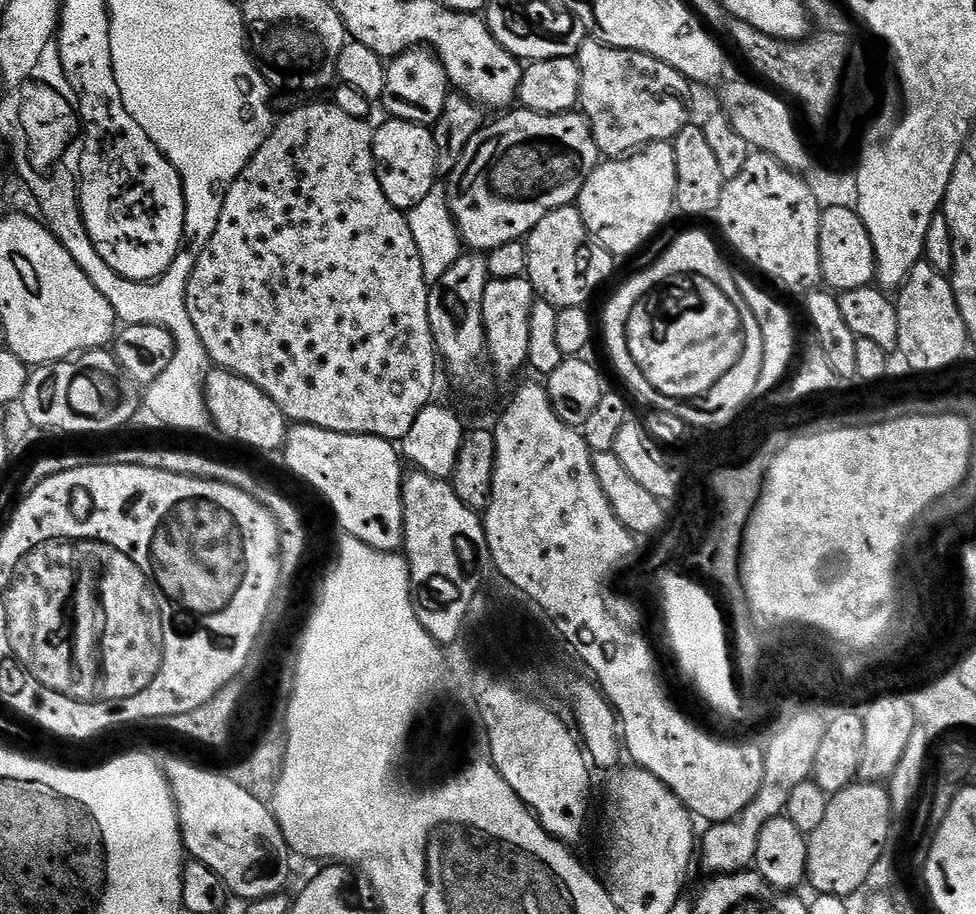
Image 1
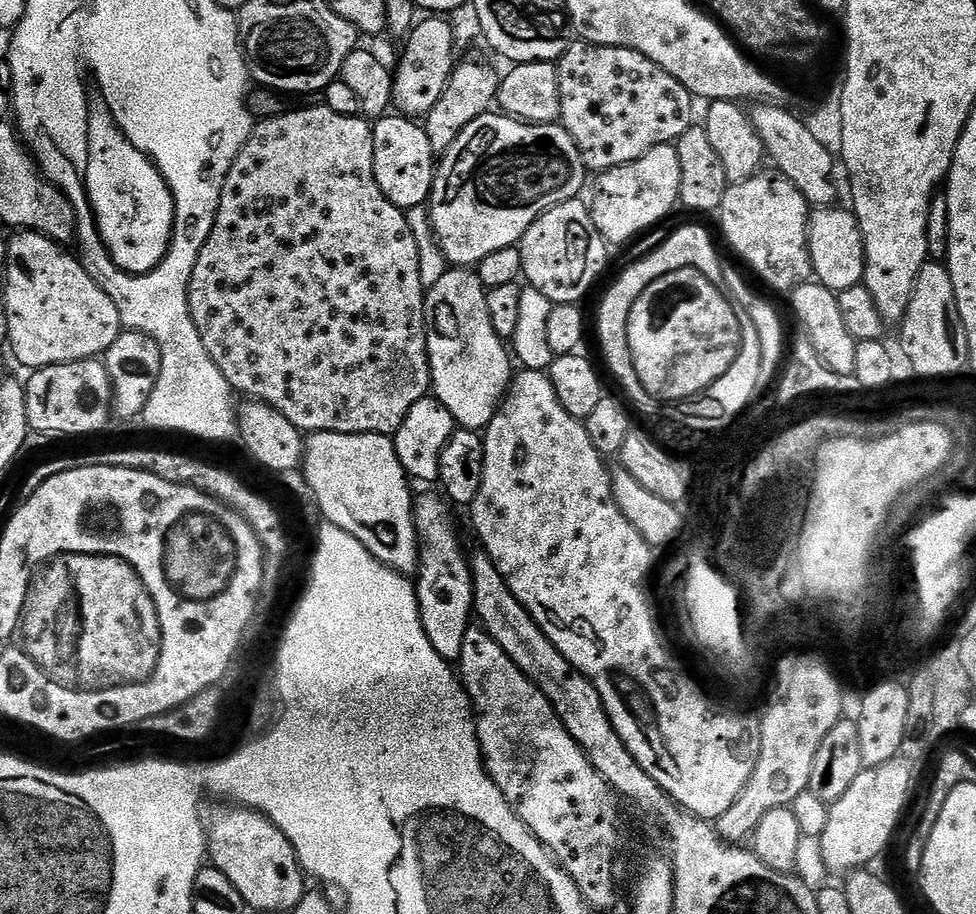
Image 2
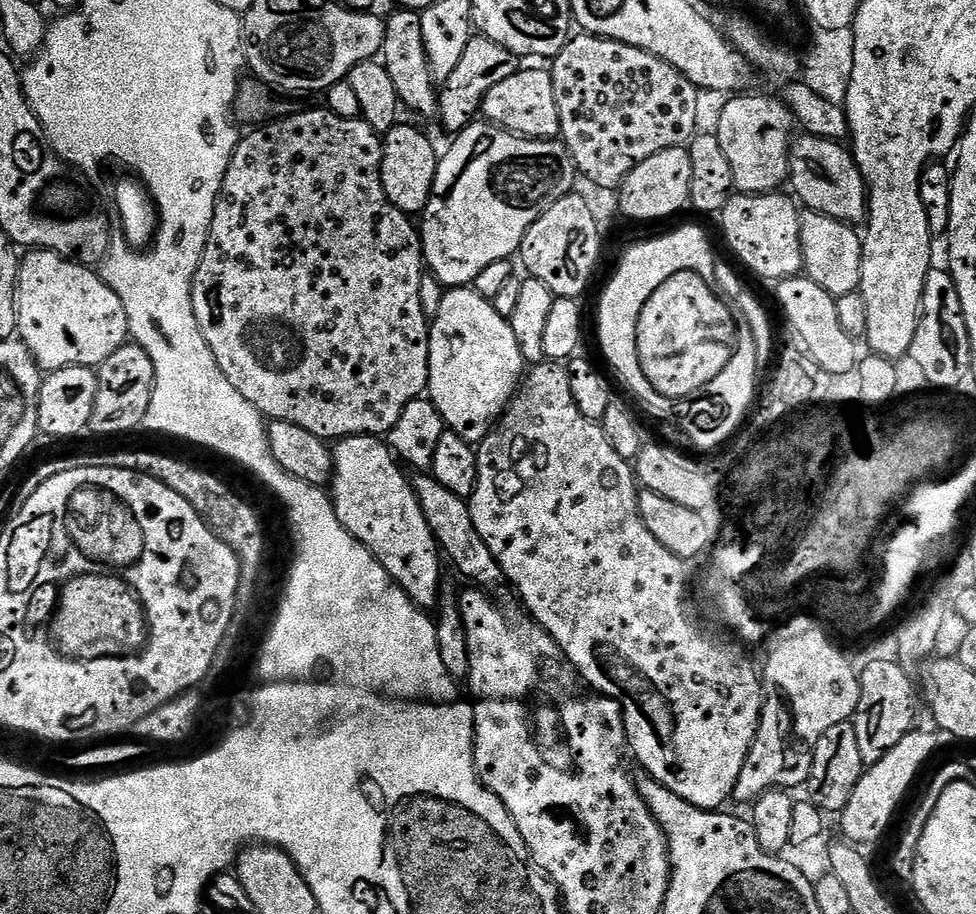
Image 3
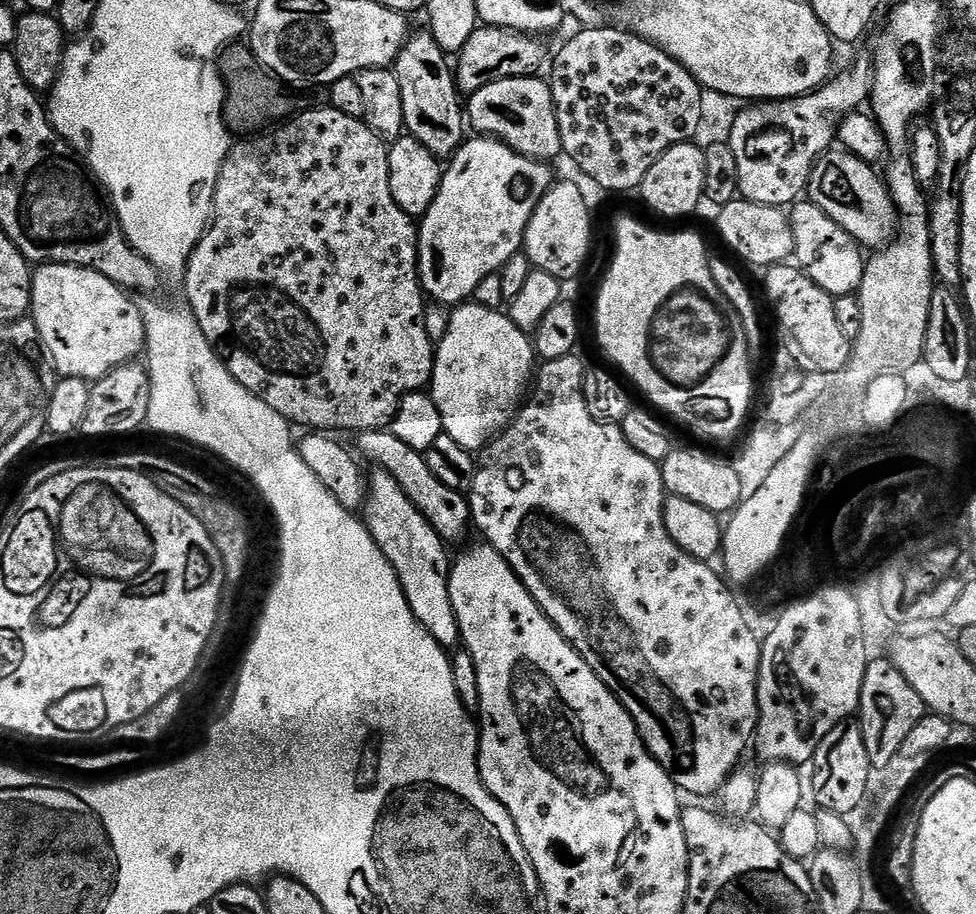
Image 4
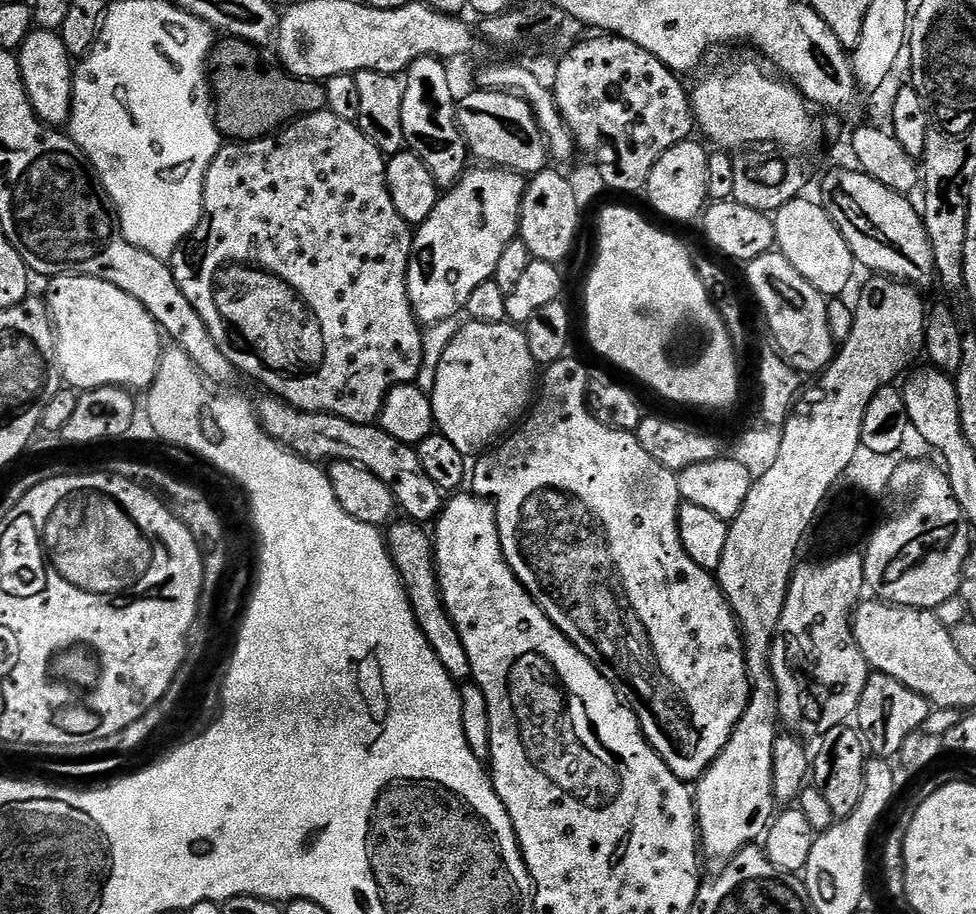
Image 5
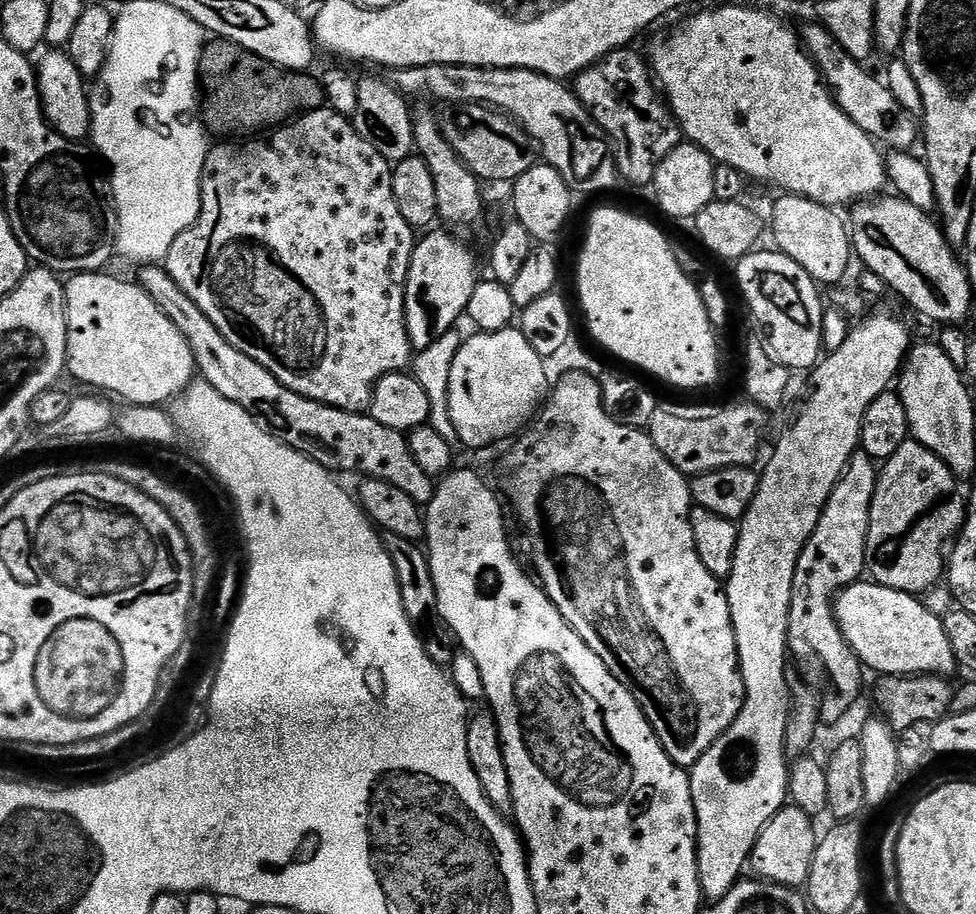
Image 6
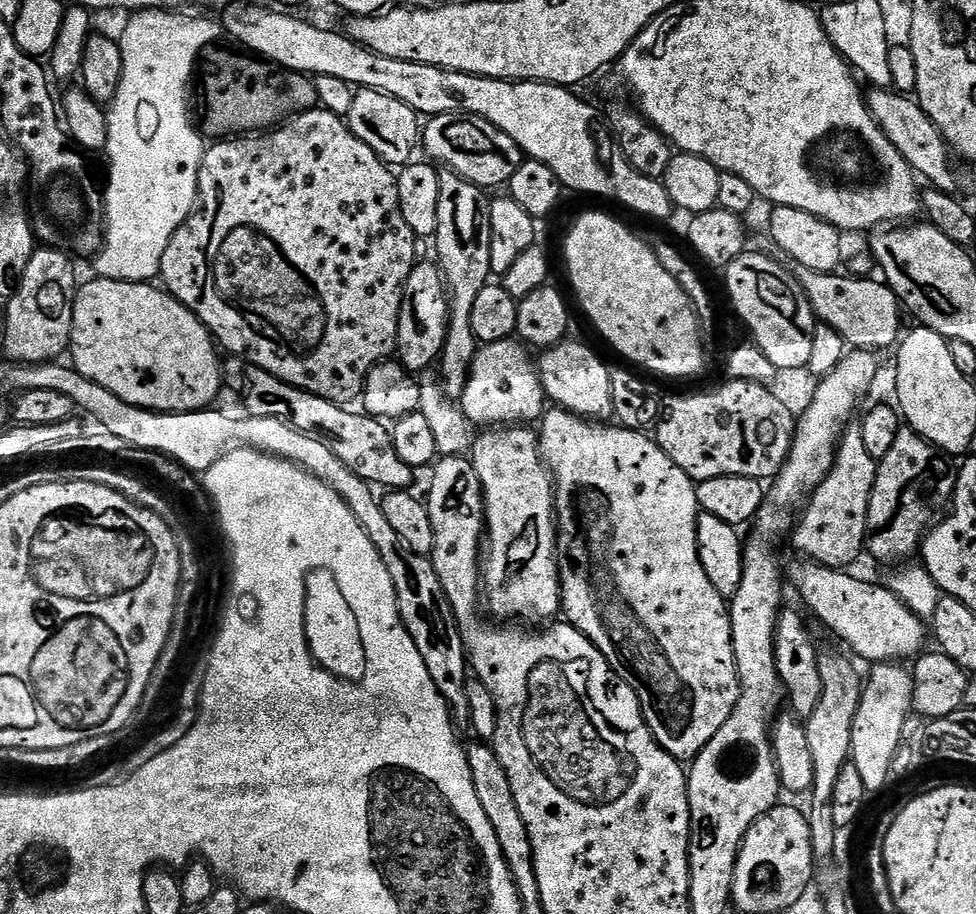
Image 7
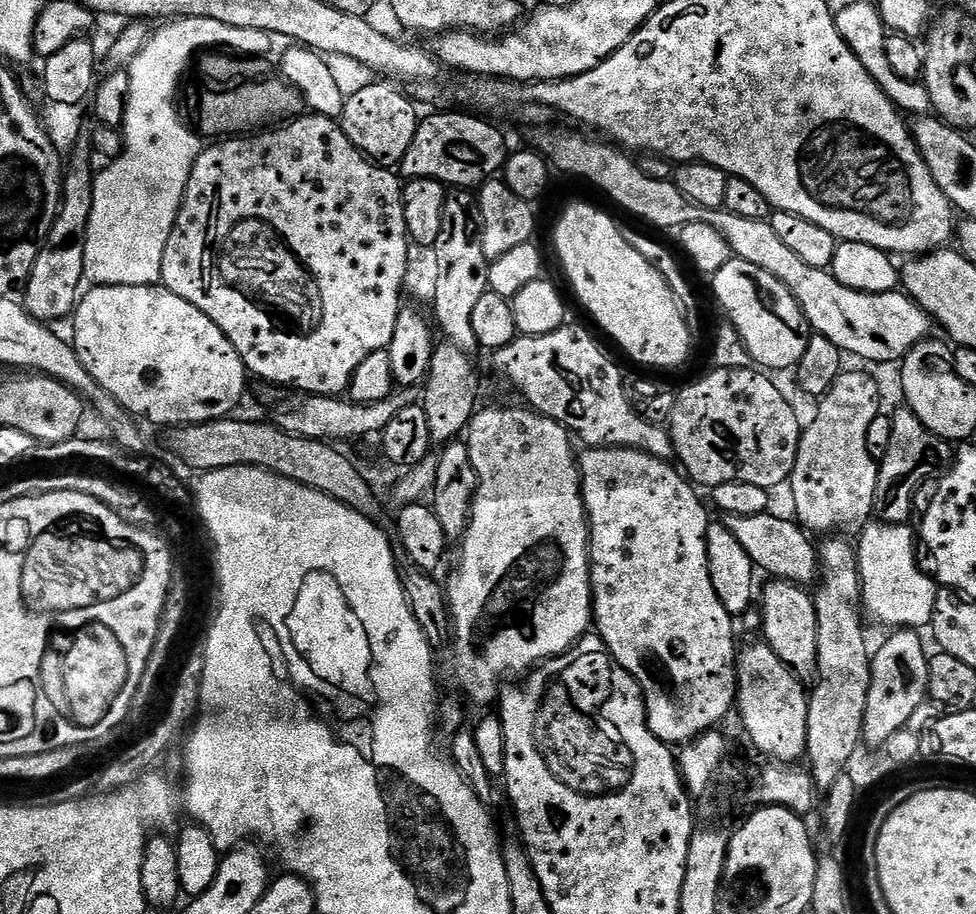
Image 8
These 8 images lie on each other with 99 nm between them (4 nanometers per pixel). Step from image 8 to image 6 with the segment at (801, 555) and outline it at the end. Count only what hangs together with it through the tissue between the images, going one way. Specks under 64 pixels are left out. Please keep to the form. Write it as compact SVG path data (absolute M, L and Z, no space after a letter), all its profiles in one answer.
M857 582L843 588L841 592L835 597L834 607L836 609L836 621L842 630L842 634L846 638L846 642L854 650L854 654L860 659L861 665L865 669L871 670L873 668L876 672L884 672L885 677L890 676L942 676L945 678L955 677L955 672L958 672L958 665L954 658L954 650L950 650L950 642L946 638L946 630L944 629L944 621L941 617L930 614L930 610L925 606L923 599L911 596L908 592L899 592L898 590L890 590L886 586L877 584L875 582Z

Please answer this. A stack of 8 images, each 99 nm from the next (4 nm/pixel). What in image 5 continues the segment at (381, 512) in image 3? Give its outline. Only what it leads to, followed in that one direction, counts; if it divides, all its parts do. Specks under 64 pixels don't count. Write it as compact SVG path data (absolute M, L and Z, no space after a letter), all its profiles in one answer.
M416 522L393 523L386 532L386 543L392 554L392 561L400 571L400 581L404 583L404 590L408 594L408 601L412 607L412 613L416 624L422 630L426 642L438 654L438 662L446 666L446 674L450 674L453 680L464 682L471 677L472 667L470 658L466 658L466 646L462 646L462 638L454 626L454 622L448 616L444 605L444 599L440 593L440 582L436 579L436 557L434 544L423 532L421 525Z

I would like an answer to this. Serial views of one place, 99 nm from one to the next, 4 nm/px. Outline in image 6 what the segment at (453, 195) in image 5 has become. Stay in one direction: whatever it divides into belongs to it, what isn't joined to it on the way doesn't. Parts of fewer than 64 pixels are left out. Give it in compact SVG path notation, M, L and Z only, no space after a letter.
M432 230L425 238L417 239L416 248L412 251L412 261L408 271L408 281L404 284L404 317L406 330L413 349L421 350L431 346L442 338L447 331L455 329L468 311L470 294L474 294L474 286L478 283L476 276L476 256L469 245L463 240L457 240L451 231L436 232Z

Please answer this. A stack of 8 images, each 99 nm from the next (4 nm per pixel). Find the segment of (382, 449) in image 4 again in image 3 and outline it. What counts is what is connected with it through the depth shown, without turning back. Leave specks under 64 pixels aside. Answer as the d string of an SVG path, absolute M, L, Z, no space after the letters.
M416 474L411 477L413 488L416 490L416 497L422 506L422 514L434 534L437 544L440 545L441 553L445 557L452 559L452 564L465 576L472 580L473 585L484 590L505 587L506 581L504 572L498 566L490 546L482 542L482 534L478 534L478 529L474 526L474 518L468 509L469 501L463 496L453 494L442 486L430 474Z

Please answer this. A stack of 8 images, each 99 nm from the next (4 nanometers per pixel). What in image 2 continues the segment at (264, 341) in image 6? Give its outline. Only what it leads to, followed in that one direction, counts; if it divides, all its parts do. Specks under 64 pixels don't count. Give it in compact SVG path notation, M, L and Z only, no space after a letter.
M301 106L291 112L284 112L281 116L275 116L269 120L260 120L253 127L252 137L246 142L246 146L242 146L238 158L234 158L234 166L230 170L230 174L226 174L224 185L222 186L222 198L220 199L218 214L214 222L214 230L210 230L210 238L206 242L206 246L202 246L202 250L198 254L194 274L188 283L190 314L194 318L194 326L198 326L202 346L206 346L206 354L210 354L214 366L218 366L218 370L222 370L228 385L239 395L241 392L244 398L261 400L263 404L268 404L274 410L278 410L278 414L290 418L290 422L294 422L294 426L300 429L301 433L382 434L383 436L395 437L398 426L402 426L402 422L406 422L406 414L410 414L410 406L414 406L414 402L418 402L424 396L429 395L432 386L432 371L428 361L428 321L424 318L426 290L422 286L422 277L419 273L418 245L414 240L414 234L411 233L410 226L407 224L405 209L394 206L394 202L390 202L386 198L386 194L382 194L382 190L374 178L373 125L363 115L347 116L346 114L338 114L326 106L319 107L307 108L307 106Z

